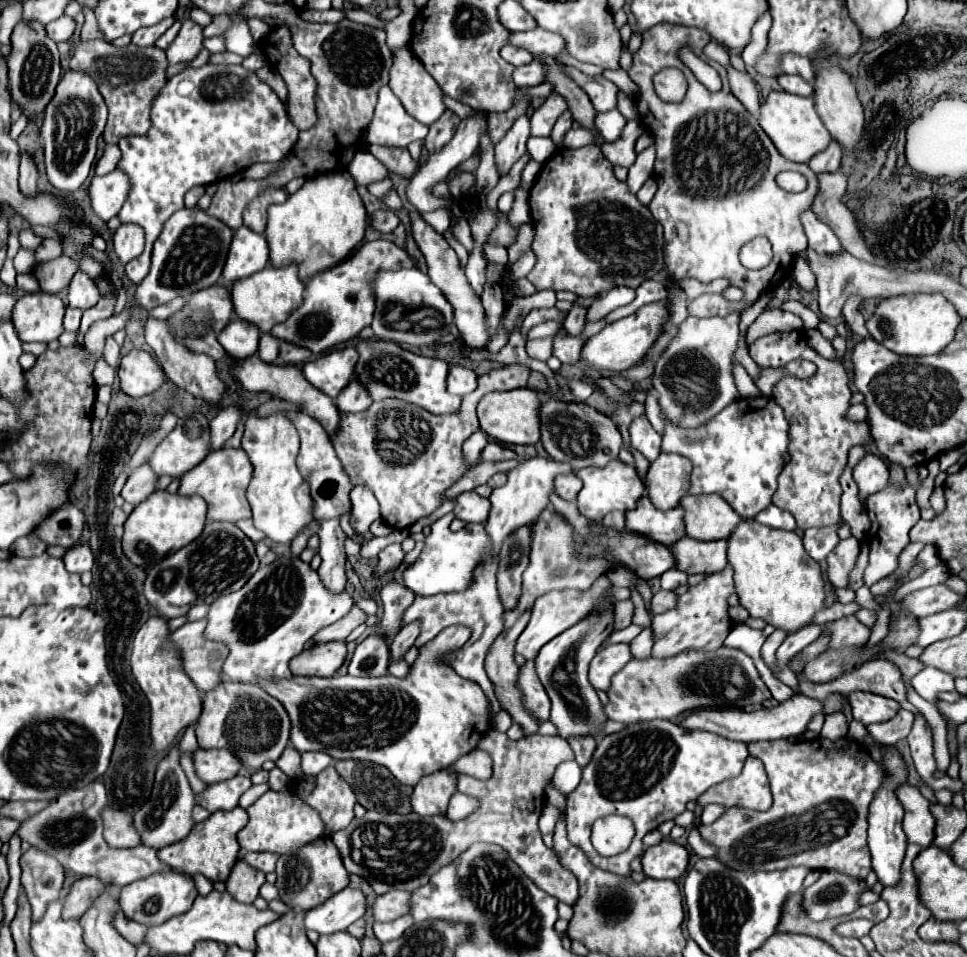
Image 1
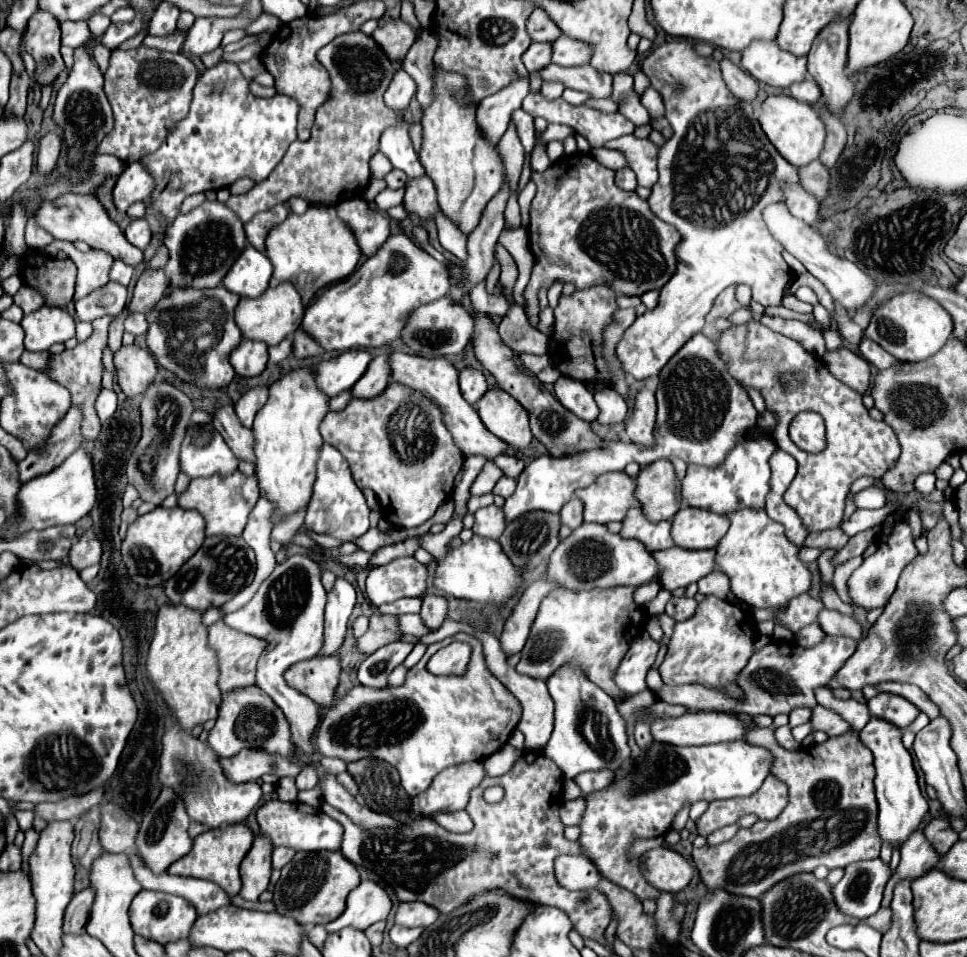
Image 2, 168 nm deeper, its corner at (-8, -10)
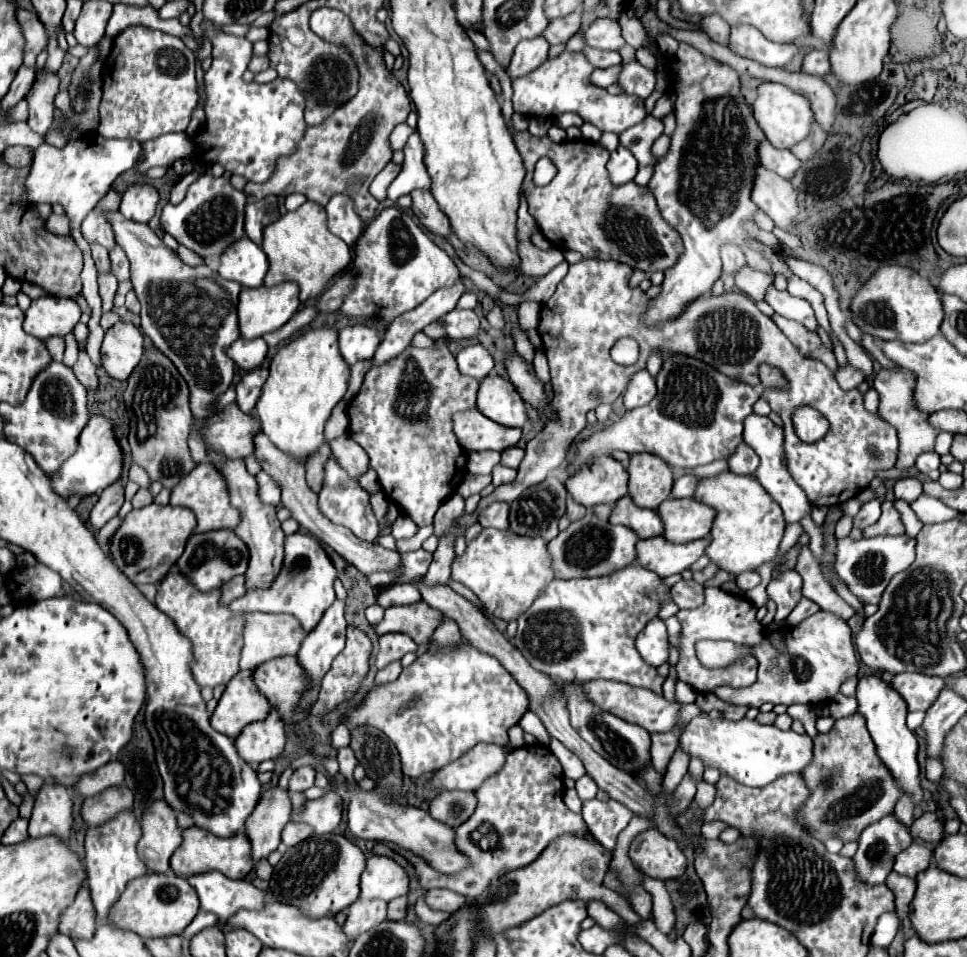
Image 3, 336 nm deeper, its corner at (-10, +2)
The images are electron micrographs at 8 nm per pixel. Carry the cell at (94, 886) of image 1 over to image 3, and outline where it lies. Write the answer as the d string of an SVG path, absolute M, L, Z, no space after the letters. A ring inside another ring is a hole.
M83 885L77 895L75 901L61 913L59 917L59 931L63 931L65 935L69 935L71 939L83 937L83 939L91 939L91 935L95 933L95 909L89 897L89 889L87 885Z

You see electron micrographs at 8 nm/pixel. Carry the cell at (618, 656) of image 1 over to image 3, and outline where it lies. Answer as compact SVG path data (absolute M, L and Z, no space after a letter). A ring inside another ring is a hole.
M655 617L647 623L647 627L637 635L637 651L641 659L649 667L659 667L667 661L669 649L667 649L667 629L665 623Z

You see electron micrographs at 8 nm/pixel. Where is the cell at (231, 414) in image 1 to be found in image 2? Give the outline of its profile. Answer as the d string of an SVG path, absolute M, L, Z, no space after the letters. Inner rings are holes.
M257 385L257 387L245 391L245 393L241 395L241 399L233 405L233 409L235 409L239 421L241 421L243 425L251 427L255 413L265 405L267 397L269 397L269 395L267 395L267 387L265 387L265 385Z

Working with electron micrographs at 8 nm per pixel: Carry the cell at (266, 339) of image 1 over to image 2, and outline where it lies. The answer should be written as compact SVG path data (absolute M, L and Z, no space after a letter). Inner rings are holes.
M287 337L283 343L279 343L275 347L269 347L269 361L271 363L281 363L291 351L293 351L293 339Z

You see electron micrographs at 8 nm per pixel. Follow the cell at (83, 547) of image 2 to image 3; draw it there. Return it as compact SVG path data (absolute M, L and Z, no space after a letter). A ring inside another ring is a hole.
M117 481L115 485L107 487L107 489L101 493L99 501L97 501L95 507L91 509L91 513L89 513L89 523L91 523L91 527L93 527L95 531L99 531L109 519L113 519L113 517L119 513L121 505L123 505L123 487L121 487L121 483Z

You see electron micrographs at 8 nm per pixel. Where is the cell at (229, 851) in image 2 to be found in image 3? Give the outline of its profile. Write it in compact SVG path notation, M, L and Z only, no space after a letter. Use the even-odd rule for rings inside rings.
M197 825L189 827L183 831L183 843L171 857L171 869L181 877L217 869L229 879L247 879L249 871L253 869L249 839L247 839L247 835L241 835L241 833L235 833L231 837L217 837L217 835L209 833L207 829L199 829Z

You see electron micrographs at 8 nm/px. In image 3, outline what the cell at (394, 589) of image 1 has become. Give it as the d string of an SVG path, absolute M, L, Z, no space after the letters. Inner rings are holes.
M401 583L399 587L387 587L379 593L377 603L381 607L391 607L391 605L411 605L421 601L421 593L415 585L411 583Z

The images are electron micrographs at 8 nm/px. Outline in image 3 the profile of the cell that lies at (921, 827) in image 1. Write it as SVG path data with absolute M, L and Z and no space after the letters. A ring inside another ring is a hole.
M911 843L905 851L897 855L893 871L897 871L899 875L917 877L917 873L921 873L931 865L931 859L933 859L933 851L929 847L925 847L923 843Z

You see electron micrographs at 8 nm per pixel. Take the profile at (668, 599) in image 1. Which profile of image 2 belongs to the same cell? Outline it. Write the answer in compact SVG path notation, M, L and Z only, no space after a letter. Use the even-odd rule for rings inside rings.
M671 597L669 603L667 603L665 613L669 617L673 617L675 621L685 621L685 619L693 617L695 609L697 609L695 599L689 599L689 597Z

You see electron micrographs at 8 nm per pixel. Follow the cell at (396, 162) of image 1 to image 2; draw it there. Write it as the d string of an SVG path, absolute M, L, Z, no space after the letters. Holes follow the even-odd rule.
M427 175L413 179L405 191L403 205L411 215L417 215L419 219L435 219L439 205L433 181Z

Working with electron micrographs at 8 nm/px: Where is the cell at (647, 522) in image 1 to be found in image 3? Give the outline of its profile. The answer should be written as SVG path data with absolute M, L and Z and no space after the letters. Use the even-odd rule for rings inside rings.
M625 495L623 499L619 499L615 503L615 509L609 517L609 523L631 527L639 535L639 539L663 535L663 531L665 531L663 521L659 519L659 513L653 509L637 507L629 495Z

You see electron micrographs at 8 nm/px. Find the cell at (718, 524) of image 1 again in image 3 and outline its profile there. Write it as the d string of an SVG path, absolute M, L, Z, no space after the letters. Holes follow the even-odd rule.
M665 499L659 505L659 515L665 523L665 535L669 541L681 543L681 541L695 541L699 537L707 537L711 533L713 521L717 511L713 507L707 507L705 503L699 503L695 499Z

